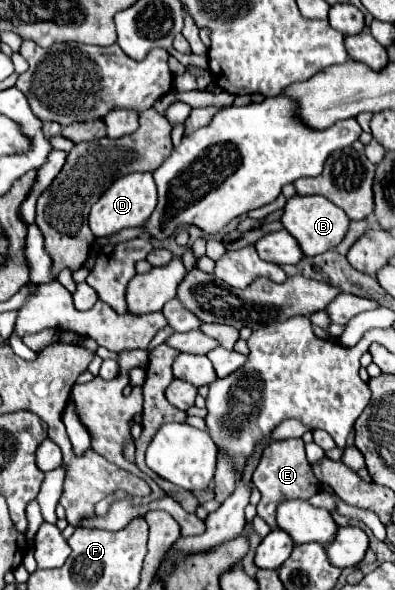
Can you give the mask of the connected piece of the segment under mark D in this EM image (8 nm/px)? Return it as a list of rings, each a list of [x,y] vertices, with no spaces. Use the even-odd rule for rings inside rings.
[[[129,173],[121,179],[117,179],[101,195],[101,199],[91,207],[89,227],[95,237],[109,237],[109,235],[119,233],[121,229],[143,225],[151,217],[155,207],[157,207],[157,185],[155,185],[151,173]]]

